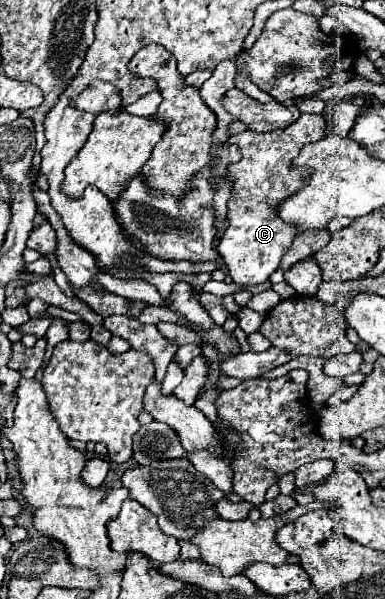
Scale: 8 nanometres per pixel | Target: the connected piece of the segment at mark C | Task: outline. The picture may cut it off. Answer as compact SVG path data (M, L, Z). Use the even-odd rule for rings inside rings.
M300 114L298 122L274 132L244 130L230 136L230 144L238 146L242 160L230 164L232 198L228 200L226 214L228 228L218 244L218 252L236 284L266 282L270 274L280 268L280 260L290 250L298 232L278 216L276 204L306 184L306 176L310 176L310 172L306 172L306 168L294 168L294 158L300 154L304 144L320 140L326 130L328 124L322 114Z

